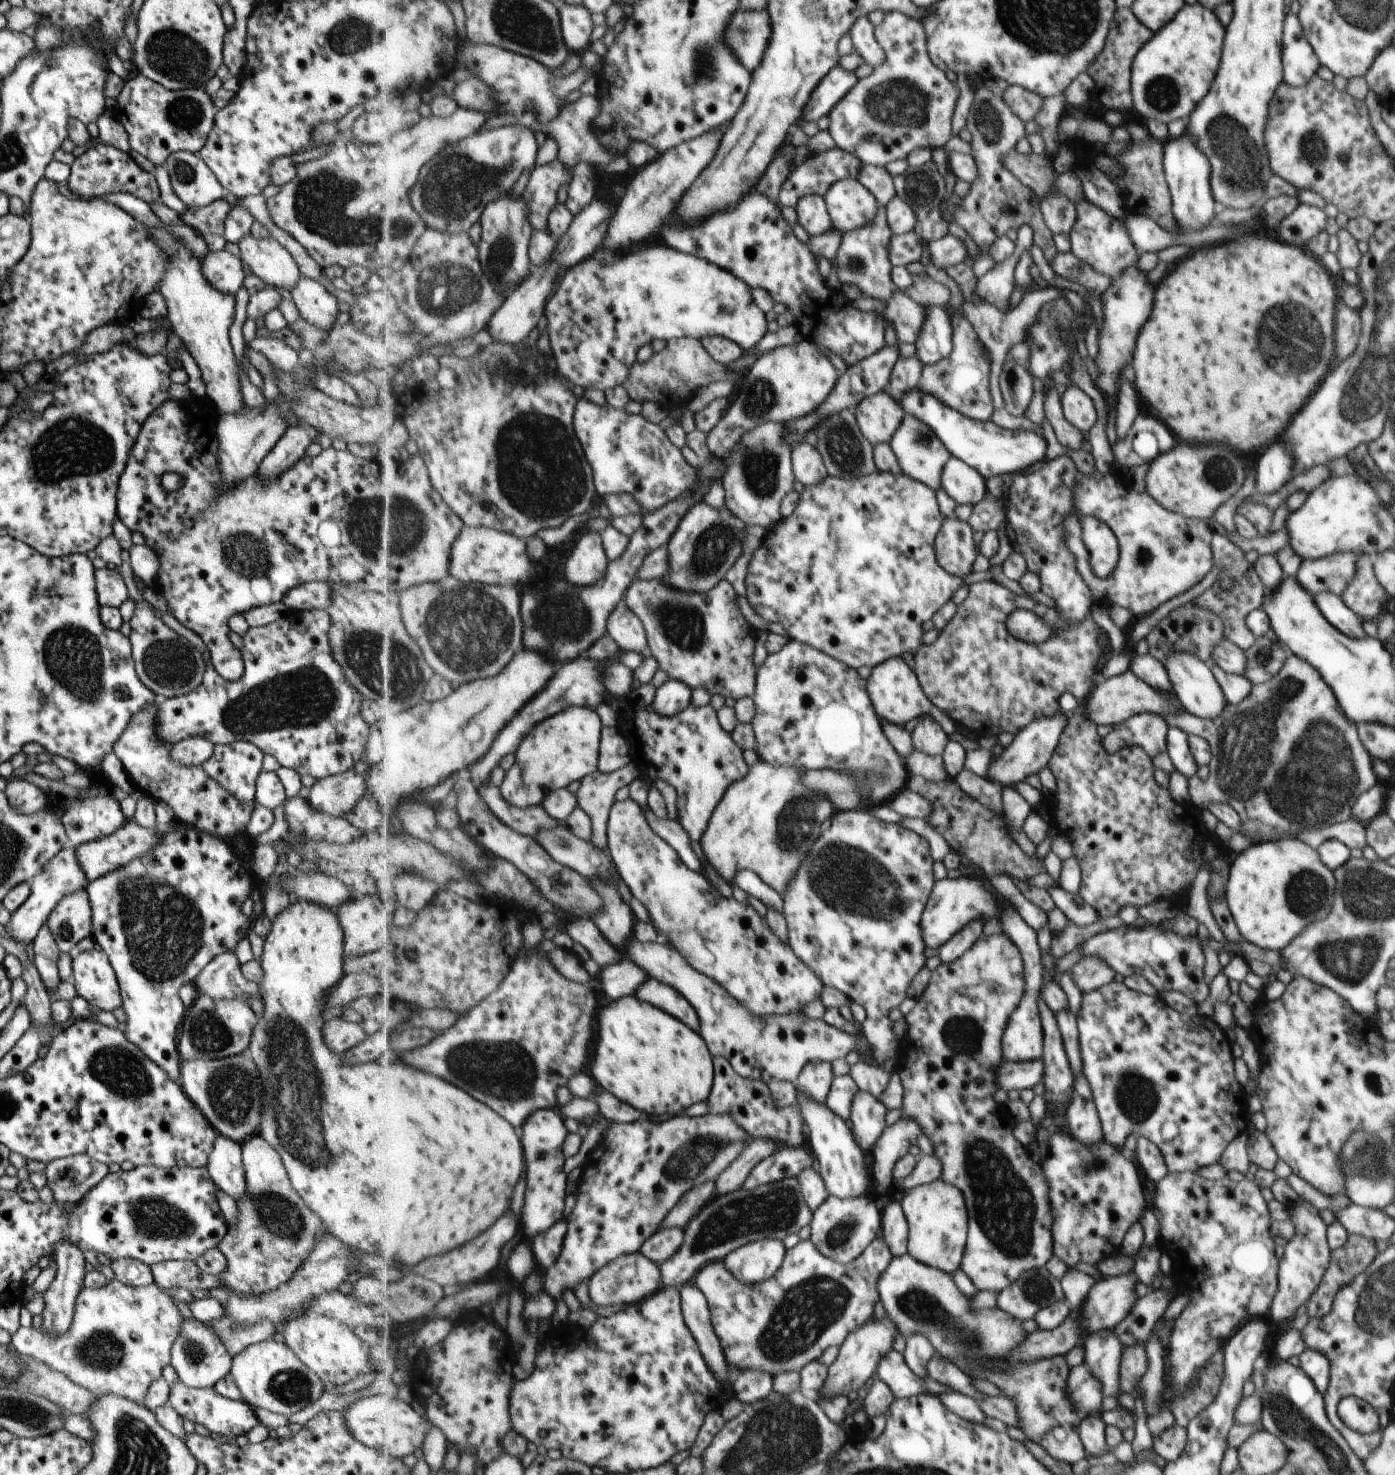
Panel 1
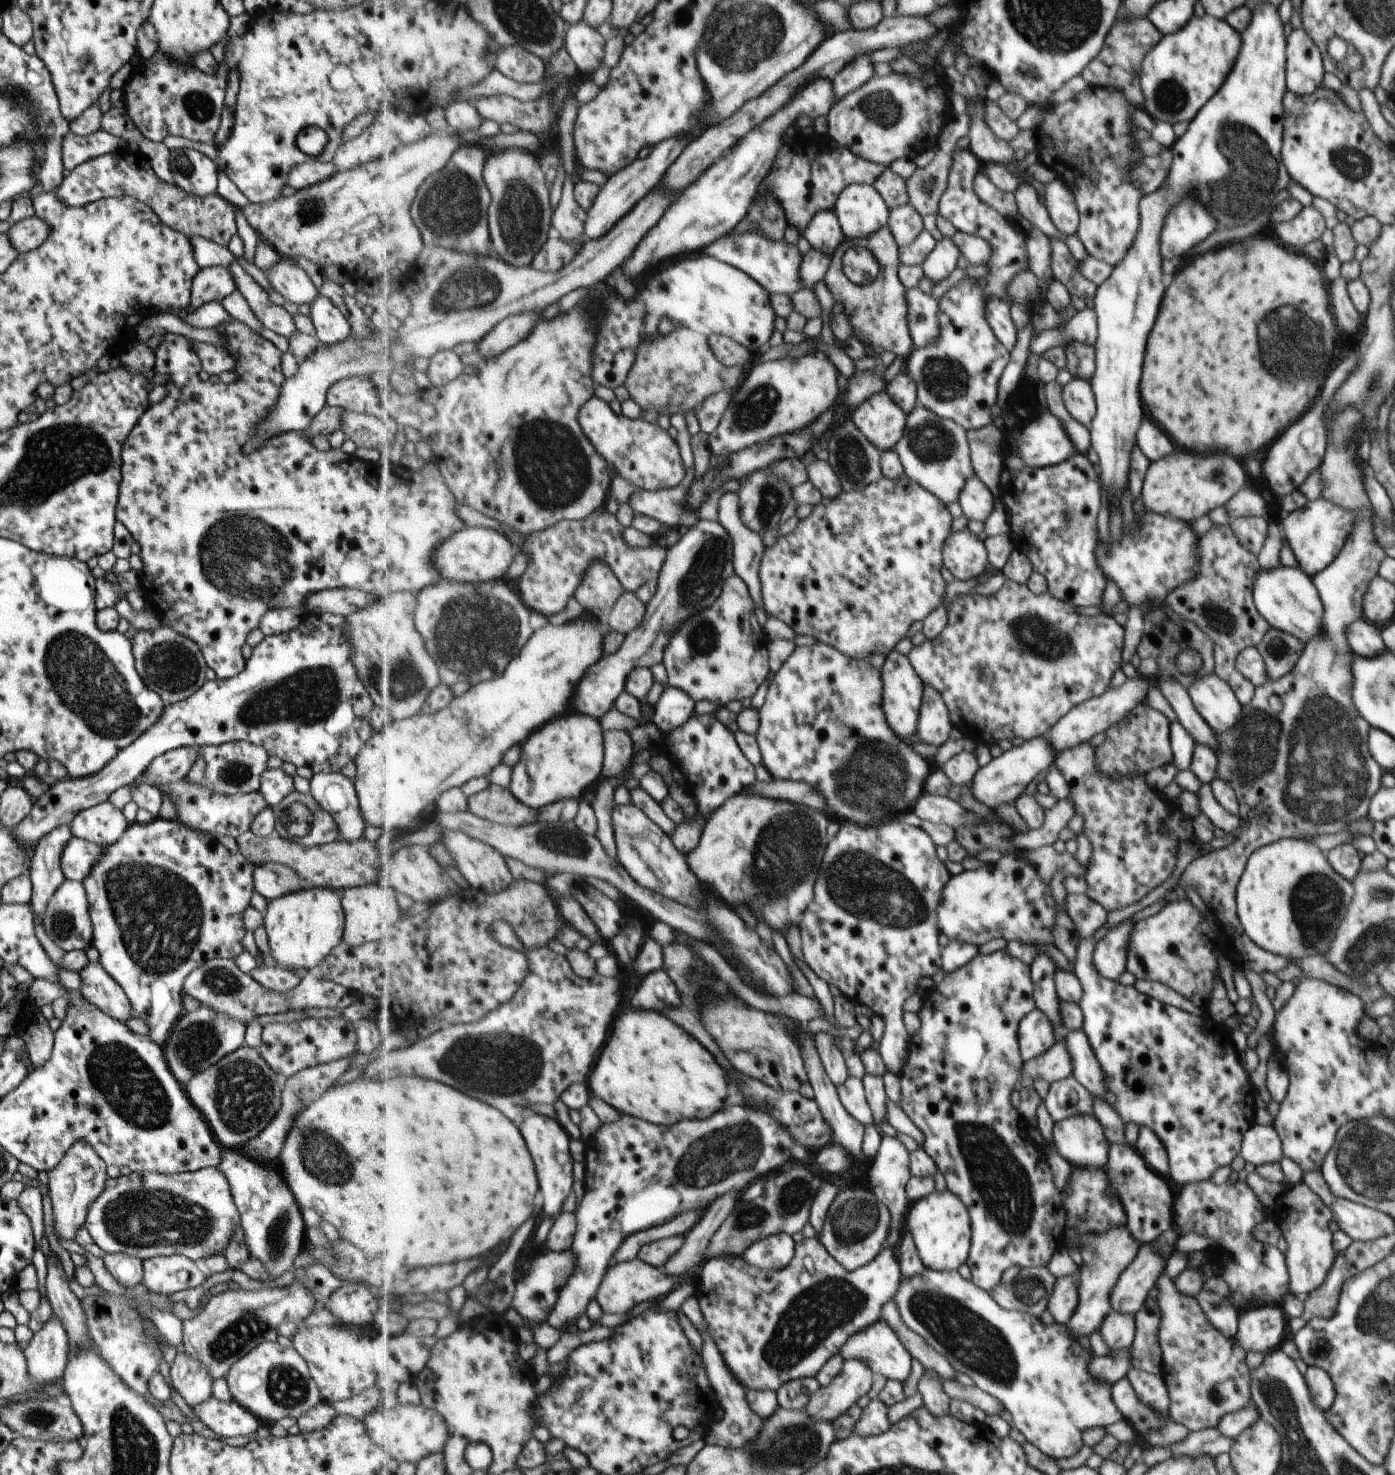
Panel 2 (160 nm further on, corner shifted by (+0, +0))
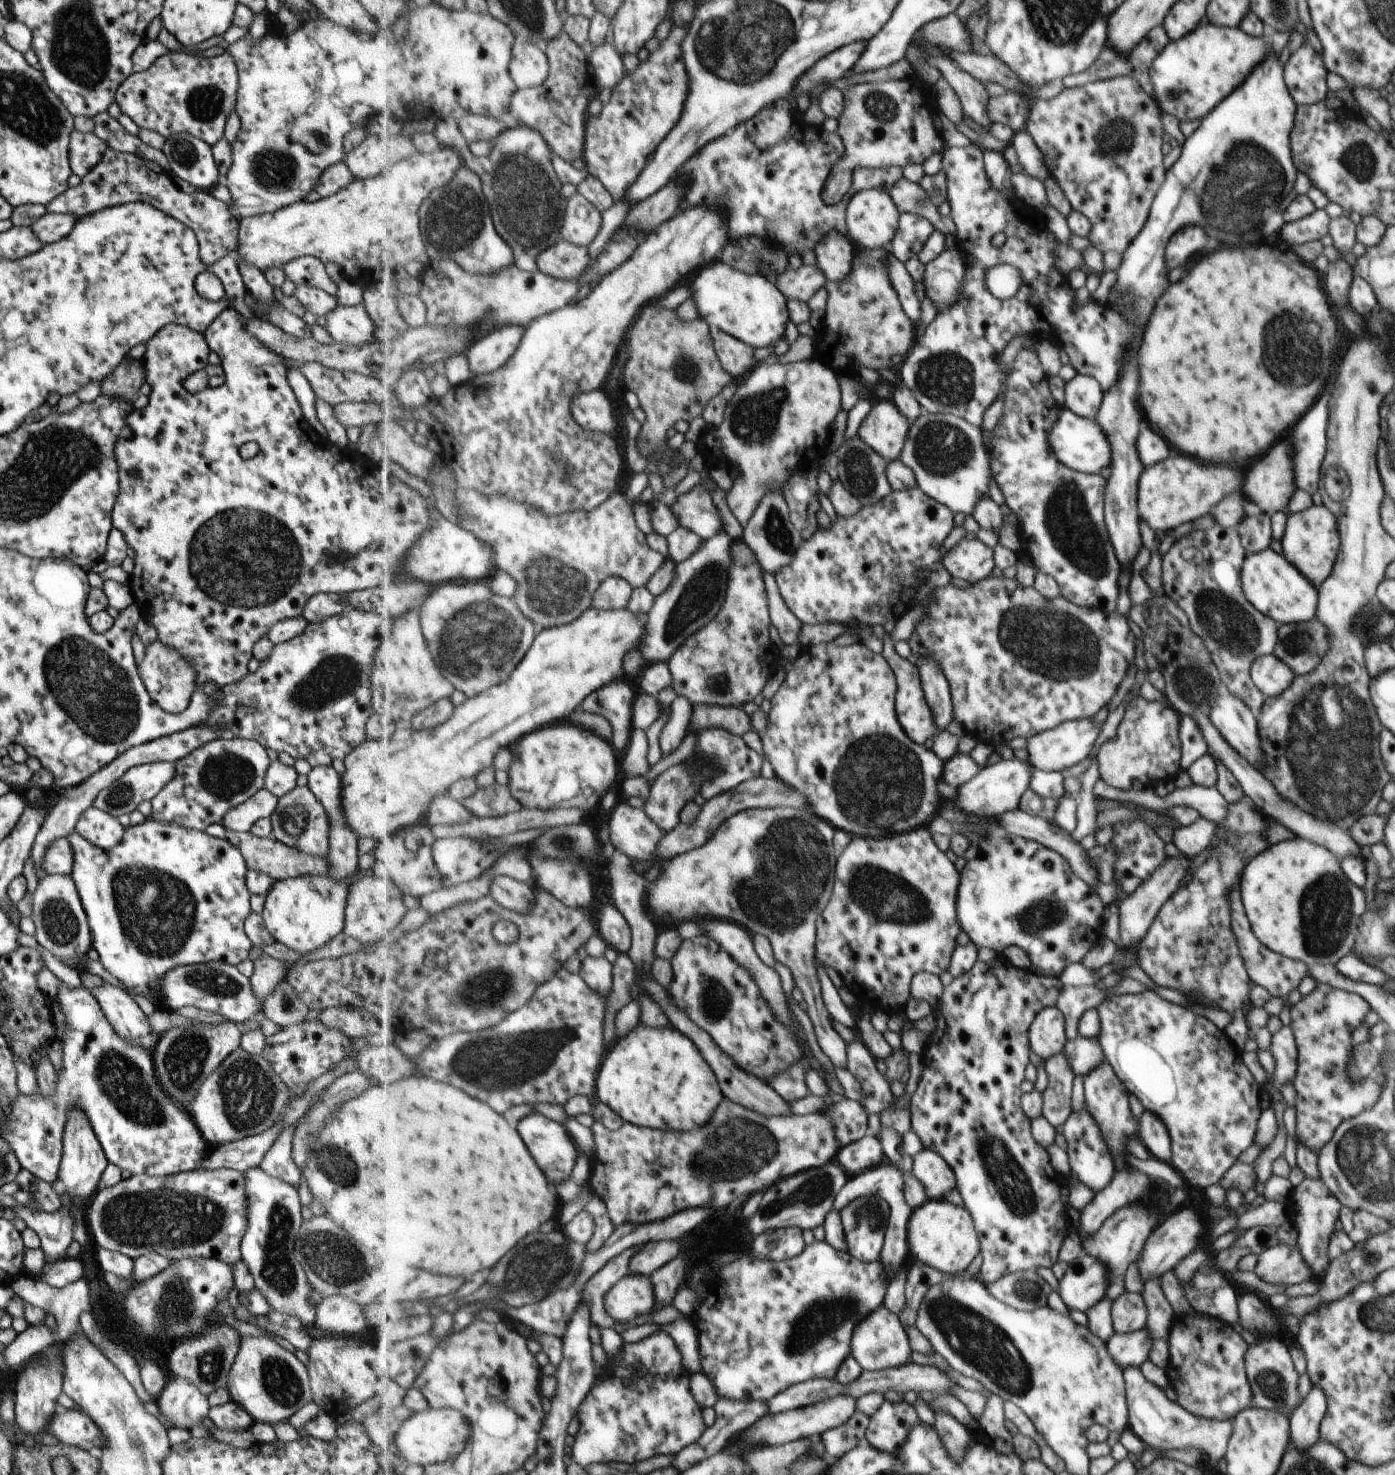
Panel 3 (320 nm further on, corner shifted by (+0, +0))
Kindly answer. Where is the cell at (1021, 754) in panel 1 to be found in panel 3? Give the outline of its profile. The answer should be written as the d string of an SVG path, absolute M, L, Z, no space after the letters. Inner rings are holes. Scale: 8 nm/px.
M1015 758L1001 760L994 765L989 765L980 770L980 773L967 784L958 788L956 801L953 804L963 812L975 817L996 818L999 815L1016 811L1020 808L1022 797L1030 788L1032 780L1032 768L1030 762L1019 762Z

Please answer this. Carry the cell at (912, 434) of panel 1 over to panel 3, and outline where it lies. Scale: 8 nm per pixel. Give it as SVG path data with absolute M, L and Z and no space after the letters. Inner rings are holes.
M923 408L924 412L912 423L908 434L902 461L915 471L918 486L937 502L944 503L954 514L972 515L983 498L988 497L991 478L994 479L989 448L983 442L983 432L968 420L949 413L933 414Z

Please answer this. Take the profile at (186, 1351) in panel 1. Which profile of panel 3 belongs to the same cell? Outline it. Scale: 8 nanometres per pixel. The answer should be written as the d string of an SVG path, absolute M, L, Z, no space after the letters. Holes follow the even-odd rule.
M179 1377L165 1384L154 1401L161 1414L159 1422L166 1430L170 1427L190 1430L195 1424L202 1426L201 1420L210 1409L207 1397Z

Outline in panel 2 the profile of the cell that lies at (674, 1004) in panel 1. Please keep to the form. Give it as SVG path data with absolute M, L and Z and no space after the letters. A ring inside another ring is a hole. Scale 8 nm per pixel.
M661 969L646 976L627 1006L637 1010L667 1010L669 1007L681 1007L680 996L675 981Z

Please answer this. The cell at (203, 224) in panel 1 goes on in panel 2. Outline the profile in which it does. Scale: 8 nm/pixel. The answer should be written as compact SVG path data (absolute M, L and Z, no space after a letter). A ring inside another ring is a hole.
M129 147L105 153L77 165L59 183L55 194L65 207L80 207L107 197L131 197L147 205L165 226L174 231L182 232L188 237L201 237L222 247L226 247L236 234L234 205L216 192L207 197L197 197L162 181L153 172L147 157L141 151Z

